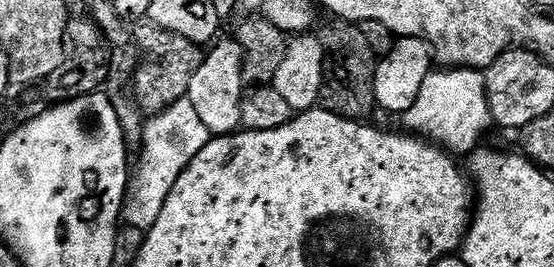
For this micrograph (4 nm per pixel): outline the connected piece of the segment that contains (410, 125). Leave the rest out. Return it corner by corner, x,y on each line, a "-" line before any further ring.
434,69
429,72
415,105
403,112
404,130
424,137
445,148
450,153
478,150
481,138
494,126
491,109
487,105
485,72
481,69

